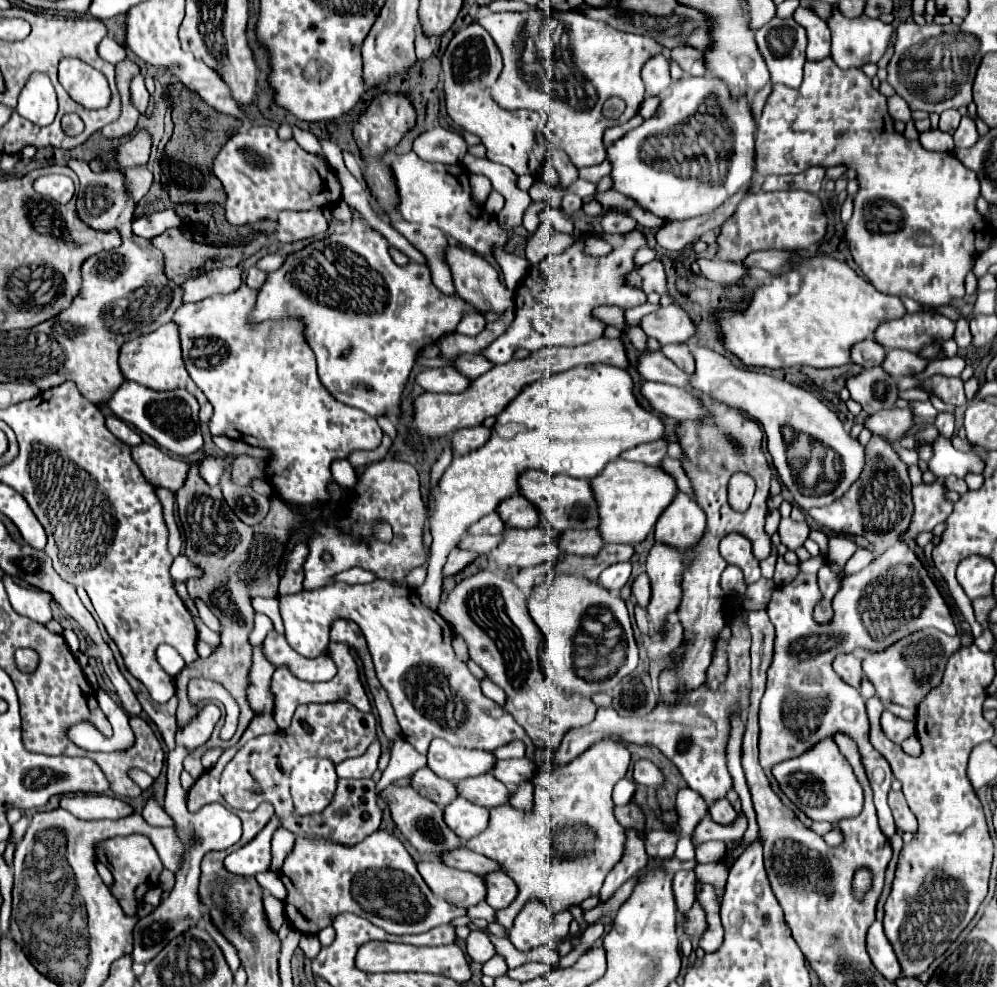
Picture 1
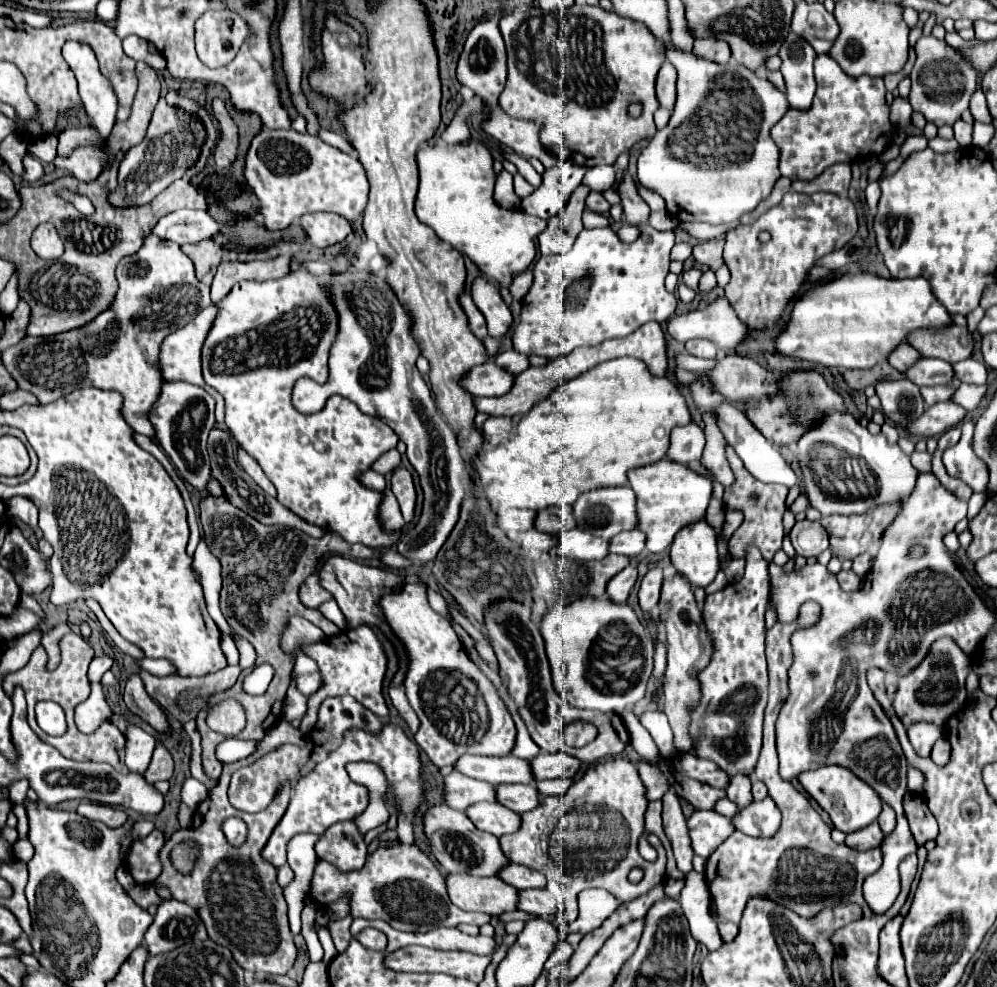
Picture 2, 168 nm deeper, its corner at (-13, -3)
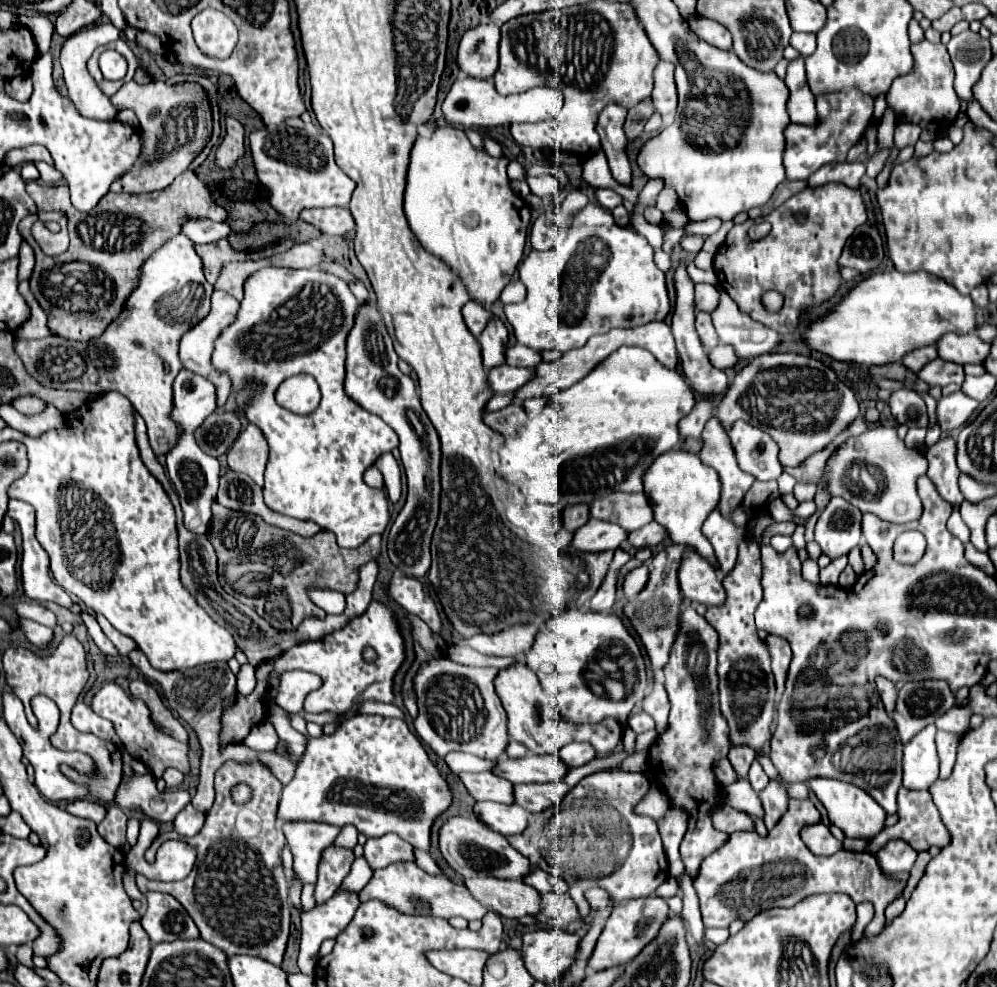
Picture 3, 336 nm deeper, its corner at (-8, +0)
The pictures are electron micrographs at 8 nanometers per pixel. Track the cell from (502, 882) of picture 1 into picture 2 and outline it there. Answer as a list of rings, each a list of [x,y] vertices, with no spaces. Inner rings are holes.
[[[520,889],[518,897],[518,909],[526,913],[536,913],[542,919],[558,921],[562,901],[552,899],[552,895],[544,889]]]

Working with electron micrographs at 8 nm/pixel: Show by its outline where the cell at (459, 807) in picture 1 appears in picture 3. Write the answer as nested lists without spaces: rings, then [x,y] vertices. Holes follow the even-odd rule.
[[[477,802],[475,814],[481,822],[485,822],[491,830],[503,834],[505,838],[521,834],[527,828],[527,820],[531,816],[529,810],[517,804],[497,804],[497,802]]]

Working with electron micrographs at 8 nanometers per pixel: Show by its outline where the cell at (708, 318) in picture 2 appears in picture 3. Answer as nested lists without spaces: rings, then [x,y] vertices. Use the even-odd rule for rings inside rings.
[[[721,290],[721,302],[711,312],[715,330],[723,344],[731,344],[739,358],[755,358],[777,350],[781,336],[761,322],[743,314],[729,294]]]

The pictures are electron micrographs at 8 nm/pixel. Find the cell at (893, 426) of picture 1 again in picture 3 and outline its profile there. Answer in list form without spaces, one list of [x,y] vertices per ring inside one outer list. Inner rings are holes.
[[[957,390],[949,396],[943,396],[937,402],[937,420],[941,424],[941,430],[947,434],[951,430],[965,426],[967,420],[971,418],[971,414],[977,410],[977,406],[979,406],[979,402],[969,398],[961,390]]]

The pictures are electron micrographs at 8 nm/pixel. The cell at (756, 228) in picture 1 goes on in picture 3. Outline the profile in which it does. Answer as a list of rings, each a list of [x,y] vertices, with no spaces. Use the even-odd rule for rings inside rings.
[[[833,182],[795,194],[763,220],[773,226],[763,240],[749,240],[747,228],[751,222],[735,224],[725,244],[717,250],[713,268],[721,288],[737,302],[741,312],[779,334],[789,334],[799,328],[807,308],[829,300],[841,288],[839,256],[855,228],[867,222],[867,210],[859,190]],[[767,290],[777,290],[785,296],[779,312],[767,312],[761,304],[761,296]]]

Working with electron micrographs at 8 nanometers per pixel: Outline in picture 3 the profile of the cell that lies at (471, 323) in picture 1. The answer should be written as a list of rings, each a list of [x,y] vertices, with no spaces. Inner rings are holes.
[[[467,302],[463,306],[463,320],[465,320],[465,324],[473,336],[479,336],[493,318],[495,316],[477,302]]]

